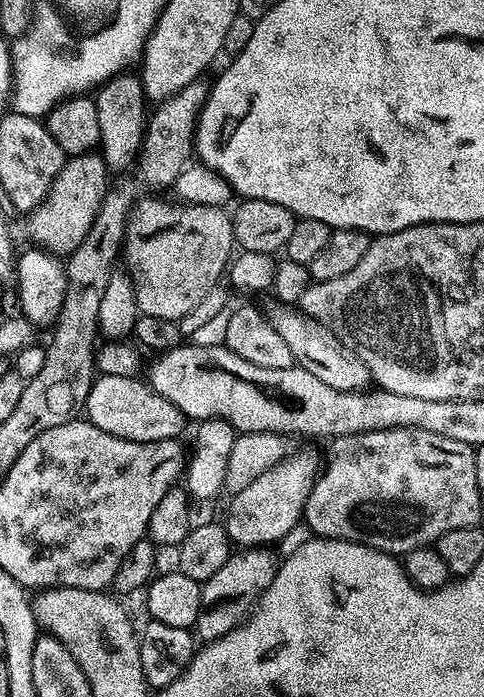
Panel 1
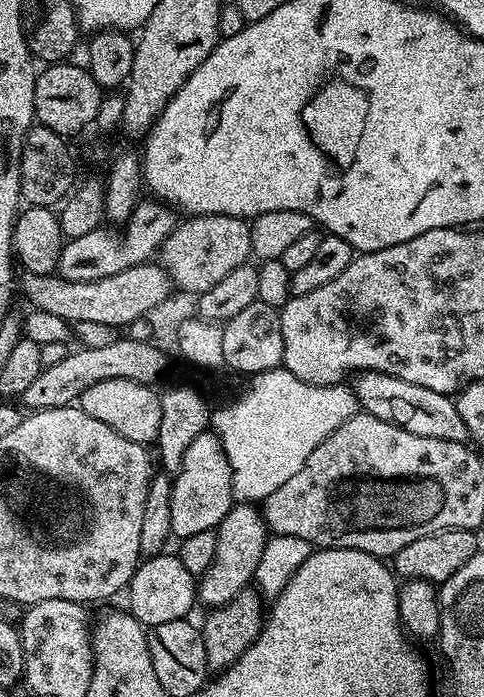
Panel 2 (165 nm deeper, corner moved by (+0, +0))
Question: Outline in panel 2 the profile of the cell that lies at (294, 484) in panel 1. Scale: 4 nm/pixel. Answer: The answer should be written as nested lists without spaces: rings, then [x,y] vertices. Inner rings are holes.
[[[248,502],[233,506],[214,531],[218,538],[218,546],[214,549],[214,562],[210,562],[208,569],[198,577],[196,586],[199,603],[204,603],[208,610],[220,608],[230,602],[230,598],[245,591],[253,583],[258,561],[262,559],[262,550],[270,539],[261,509]]]

